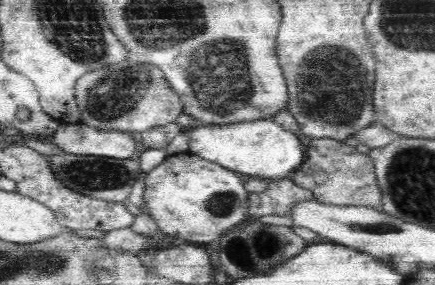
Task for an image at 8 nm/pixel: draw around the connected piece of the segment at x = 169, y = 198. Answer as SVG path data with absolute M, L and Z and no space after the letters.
M189 150L168 155L145 176L142 214L153 218L159 233L200 246L215 245L229 229L247 219L249 196L238 172Z

